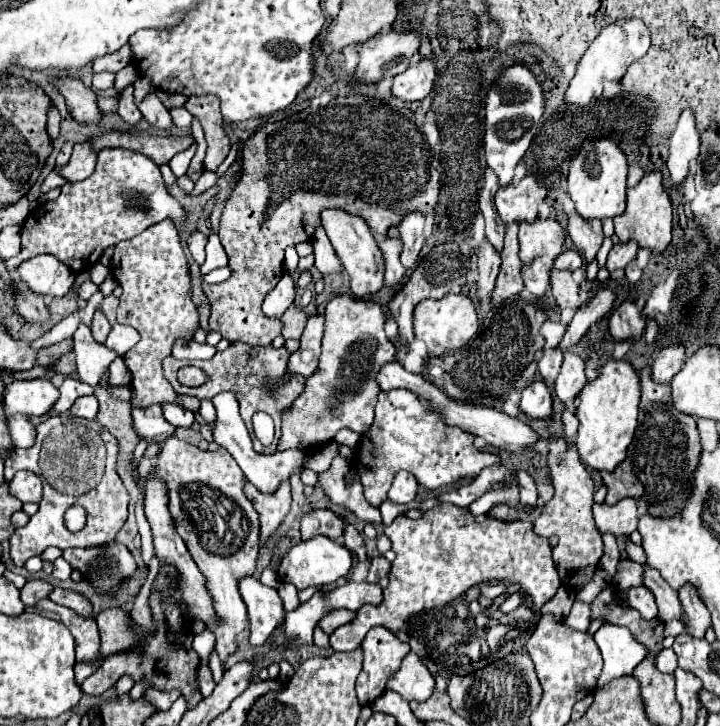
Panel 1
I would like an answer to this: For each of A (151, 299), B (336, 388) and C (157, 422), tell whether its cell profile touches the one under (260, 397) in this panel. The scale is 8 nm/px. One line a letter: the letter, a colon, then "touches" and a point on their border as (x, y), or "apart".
A: touches (171, 384)
B: touches (285, 410)
C: apart

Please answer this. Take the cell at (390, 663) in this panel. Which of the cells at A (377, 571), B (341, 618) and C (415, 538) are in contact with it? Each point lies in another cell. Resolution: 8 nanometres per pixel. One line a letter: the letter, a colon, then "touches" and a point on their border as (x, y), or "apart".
A: apart
B: apart
C: touches (391, 631)

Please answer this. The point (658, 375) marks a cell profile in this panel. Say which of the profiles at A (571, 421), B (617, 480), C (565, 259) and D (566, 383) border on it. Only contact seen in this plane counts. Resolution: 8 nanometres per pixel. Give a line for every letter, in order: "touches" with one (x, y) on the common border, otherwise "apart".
A: apart
B: touches (653, 380)
C: apart
D: apart

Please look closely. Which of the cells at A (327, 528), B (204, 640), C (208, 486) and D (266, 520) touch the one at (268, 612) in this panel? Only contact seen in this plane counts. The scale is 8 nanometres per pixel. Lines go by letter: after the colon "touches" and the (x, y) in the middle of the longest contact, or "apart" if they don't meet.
A: apart
B: apart
C: touches (242, 599)
D: apart

